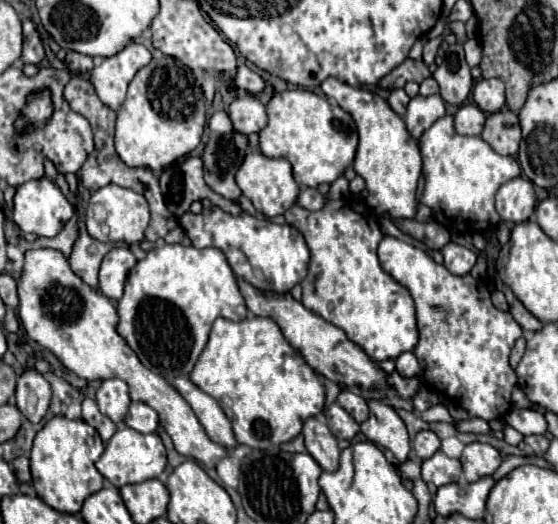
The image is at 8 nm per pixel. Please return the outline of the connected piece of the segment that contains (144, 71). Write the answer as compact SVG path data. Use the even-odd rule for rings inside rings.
M156 57L136 73L136 77L128 87L126 101L118 109L116 151L128 167L146 167L158 171L198 147L204 123L206 123L206 101L202 89L196 85L192 71L186 69L186 65L182 65L180 61L174 61L172 57Z

